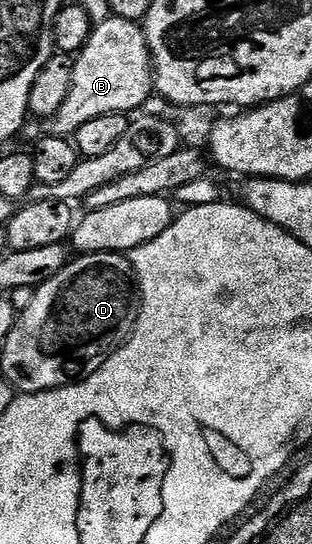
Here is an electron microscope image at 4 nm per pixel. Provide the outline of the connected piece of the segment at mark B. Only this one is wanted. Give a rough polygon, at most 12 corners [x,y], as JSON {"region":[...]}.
{"region":[[111,16],[74,58],[68,100],[24,134],[73,136],[152,95],[145,29]]}

